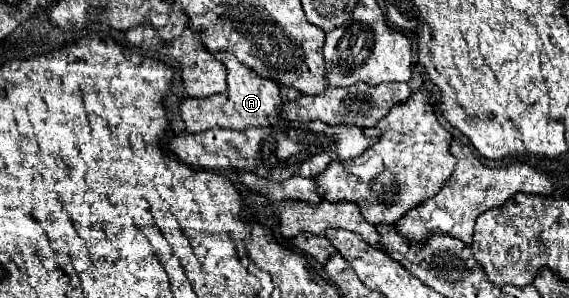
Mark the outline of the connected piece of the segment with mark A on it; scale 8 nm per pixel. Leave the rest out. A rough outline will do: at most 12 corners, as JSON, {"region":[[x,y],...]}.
{"region":[[219,55],[227,95],[183,99],[189,133],[278,125],[279,85]]}

